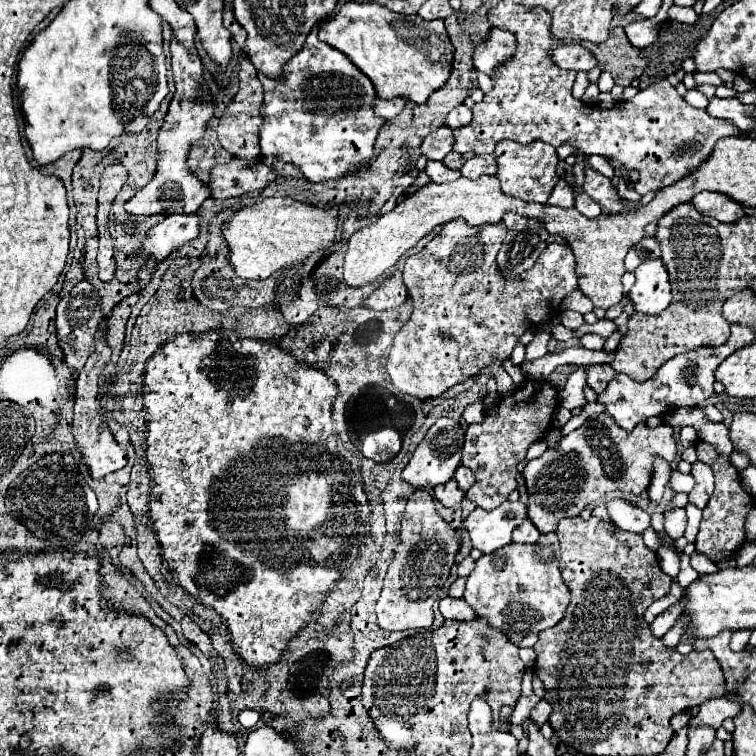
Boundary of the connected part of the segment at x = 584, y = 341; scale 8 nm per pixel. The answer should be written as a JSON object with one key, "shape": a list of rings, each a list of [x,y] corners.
{"shape":[[[584,334],[584,336],[580,338],[580,344],[582,344],[584,348],[602,350],[602,346],[604,346],[604,340],[602,340],[598,334]]]}

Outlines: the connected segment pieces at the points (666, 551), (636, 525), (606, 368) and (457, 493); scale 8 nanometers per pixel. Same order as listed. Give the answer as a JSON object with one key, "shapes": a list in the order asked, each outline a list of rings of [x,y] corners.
{"shapes":[[[[658,536],[658,550],[656,550],[656,556],[658,556],[658,564],[662,568],[664,574],[676,578],[678,576],[678,554],[674,548],[670,548],[660,536]]],[[[616,498],[616,500],[606,502],[606,510],[608,510],[612,522],[614,522],[620,530],[642,534],[642,532],[650,526],[650,516],[648,516],[648,512],[644,512],[640,506],[632,504],[632,502],[626,502],[626,500]]],[[[590,364],[586,366],[586,384],[596,392],[600,394],[606,384],[612,380],[614,376],[614,370],[610,364]]],[[[450,480],[446,484],[438,484],[434,488],[434,498],[438,502],[442,502],[444,506],[458,506],[462,496],[464,496],[464,492],[456,486],[456,480]]]]}

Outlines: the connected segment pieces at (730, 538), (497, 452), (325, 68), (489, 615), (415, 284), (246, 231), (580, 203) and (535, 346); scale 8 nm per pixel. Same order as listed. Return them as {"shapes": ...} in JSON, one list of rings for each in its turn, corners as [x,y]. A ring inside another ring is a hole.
{"shapes":[[[[702,440],[696,442],[696,454],[698,454],[698,460],[712,466],[714,478],[716,478],[716,488],[704,508],[704,518],[700,522],[700,532],[696,536],[694,546],[696,546],[696,552],[700,552],[700,554],[708,556],[712,562],[720,564],[720,562],[734,558],[734,554],[738,552],[738,546],[744,544],[744,540],[746,540],[744,520],[746,520],[746,514],[750,512],[750,508],[754,506],[754,498],[742,488],[742,482],[738,480],[738,472],[730,464],[728,456],[716,454],[716,450]]],[[[526,378],[524,384],[502,402],[498,402],[496,414],[484,414],[484,420],[470,424],[462,448],[462,466],[470,468],[476,476],[476,484],[468,490],[468,498],[486,510],[498,508],[508,494],[518,488],[518,462],[526,458],[526,450],[532,442],[542,440],[550,426],[552,416],[558,408],[558,392],[548,382]]],[[[312,28],[302,52],[284,64],[282,76],[270,80],[260,74],[260,82],[264,86],[262,112],[266,114],[266,122],[260,130],[262,156],[274,156],[282,162],[294,164],[312,184],[340,180],[348,174],[356,176],[358,170],[370,162],[376,136],[384,126],[384,120],[374,114],[374,100],[378,98],[374,84],[370,84],[370,80],[366,80],[366,76],[362,76],[362,72],[358,72],[342,52],[330,48],[330,44],[322,44],[316,34],[318,28]]],[[[552,532],[542,534],[534,544],[512,542],[500,548],[498,552],[484,554],[480,560],[476,560],[476,566],[466,580],[464,600],[474,608],[478,618],[484,618],[490,624],[490,628],[502,632],[514,644],[520,644],[520,640],[528,634],[540,634],[542,630],[556,626],[562,620],[566,606],[570,604],[570,590],[564,584],[562,574],[558,570],[558,552],[560,552],[558,536]]],[[[452,220],[450,224],[444,224],[442,230],[420,252],[406,260],[402,278],[408,288],[408,296],[414,302],[414,312],[406,326],[396,334],[388,356],[388,374],[400,392],[420,400],[436,398],[450,386],[480,374],[494,358],[508,358],[518,338],[548,314],[558,314],[560,300],[578,286],[574,274],[574,254],[568,244],[556,242],[544,248],[534,268],[514,280],[504,280],[496,268],[496,254],[502,246],[504,234],[506,226],[502,222],[468,226],[464,220]]],[[[264,198],[252,206],[234,210],[222,224],[220,234],[228,246],[228,264],[240,278],[264,280],[280,268],[304,262],[310,254],[332,246],[338,226],[338,208],[312,206],[290,198]]],[[[576,194],[576,210],[580,210],[586,218],[600,216],[600,206],[596,202],[592,202],[586,194]]],[[[536,332],[536,336],[532,338],[532,342],[526,346],[526,362],[532,362],[532,360],[538,360],[542,356],[546,356],[546,344],[552,336],[546,334],[546,332]]]]}

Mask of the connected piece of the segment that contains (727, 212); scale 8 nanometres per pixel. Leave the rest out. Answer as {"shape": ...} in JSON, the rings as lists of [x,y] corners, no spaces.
{"shape":[[[700,192],[692,198],[692,204],[698,212],[706,216],[714,216],[718,222],[736,222],[744,216],[744,208],[734,204],[730,196],[722,196],[718,192]]]}

